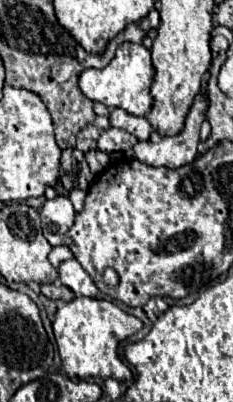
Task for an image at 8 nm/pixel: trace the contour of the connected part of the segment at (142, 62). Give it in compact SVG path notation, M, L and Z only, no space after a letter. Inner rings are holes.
M124 42L118 46L110 64L102 70L84 70L80 74L80 90L94 102L102 102L110 108L124 108L132 116L146 116L154 104L150 86L154 82L154 66L150 60L150 50L144 44Z

